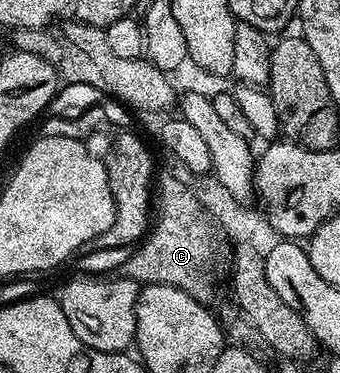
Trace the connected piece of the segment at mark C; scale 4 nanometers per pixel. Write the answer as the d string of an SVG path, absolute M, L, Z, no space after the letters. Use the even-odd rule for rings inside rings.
M163 173L160 177L158 174L157 216L141 244L134 250L136 253L124 263L122 276L139 282L140 286L172 285L184 289L186 293L193 295L193 299L211 303L215 297L215 284L219 281L219 260L223 257L223 245L215 231L217 232L216 226L209 220L196 190L191 190L181 178L174 177L171 173Z

